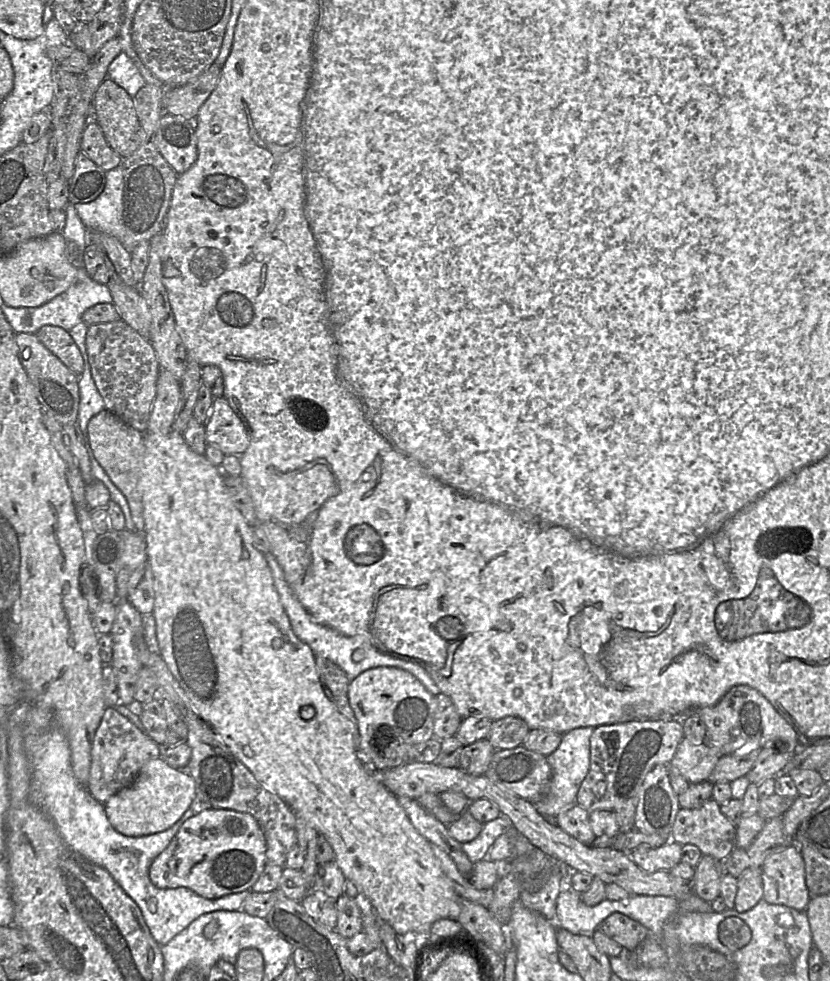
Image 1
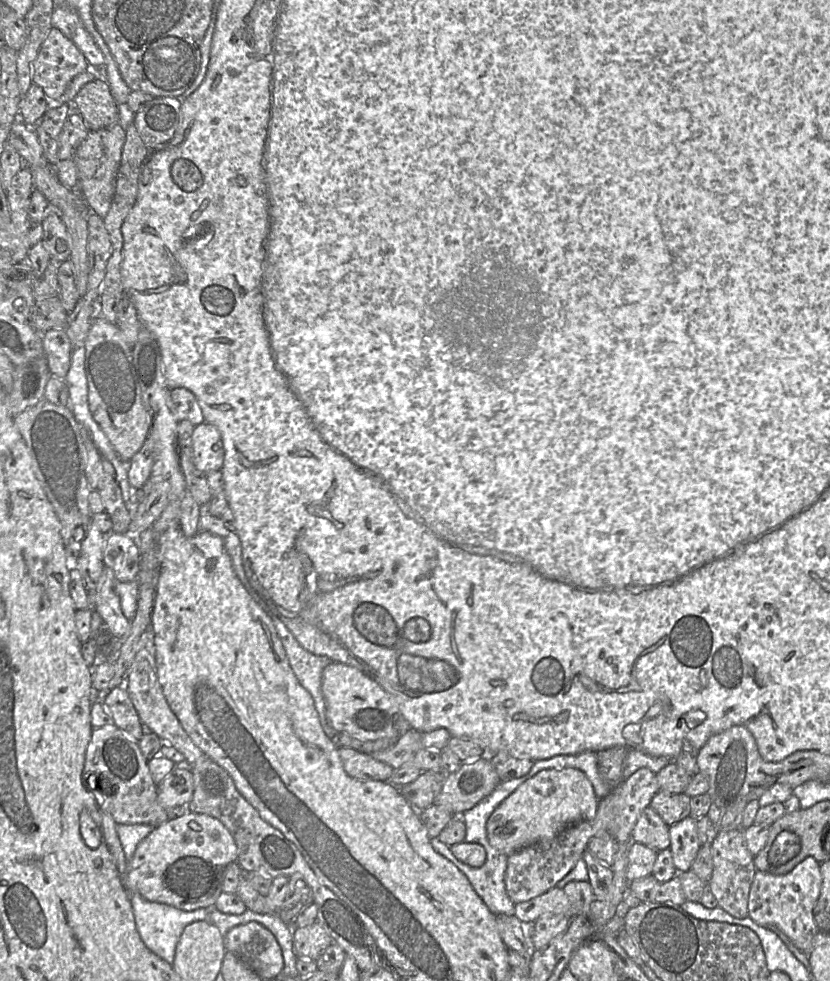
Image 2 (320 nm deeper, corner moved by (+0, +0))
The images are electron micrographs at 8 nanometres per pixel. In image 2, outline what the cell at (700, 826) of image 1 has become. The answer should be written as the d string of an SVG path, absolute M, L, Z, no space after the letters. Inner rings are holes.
M688 817L669 826L669 849L678 872L690 871L701 848L696 823L697 819Z

